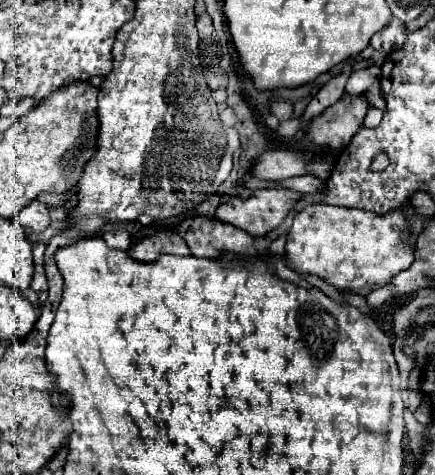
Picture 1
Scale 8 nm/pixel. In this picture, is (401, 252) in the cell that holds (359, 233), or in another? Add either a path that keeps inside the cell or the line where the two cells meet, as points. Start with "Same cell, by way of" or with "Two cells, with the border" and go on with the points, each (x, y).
Same cell, by way of (387, 249)

